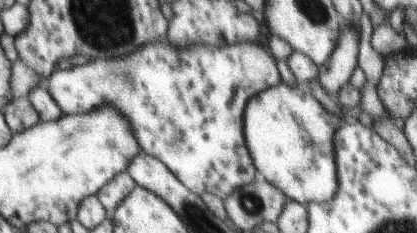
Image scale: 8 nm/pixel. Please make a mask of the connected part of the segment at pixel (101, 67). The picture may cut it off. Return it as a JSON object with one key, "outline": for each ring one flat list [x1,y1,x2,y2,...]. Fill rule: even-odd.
{"outline":[[167,39,141,47,131,55,113,60,92,58,87,65,63,66,44,84,63,115,88,113,105,103,114,104,129,120,141,149,164,161,194,193,211,193,225,200,230,192,252,183,258,174,246,147,243,111,247,101,259,92,281,83,271,52,257,43,237,43,226,47,192,45,178,49]]}

